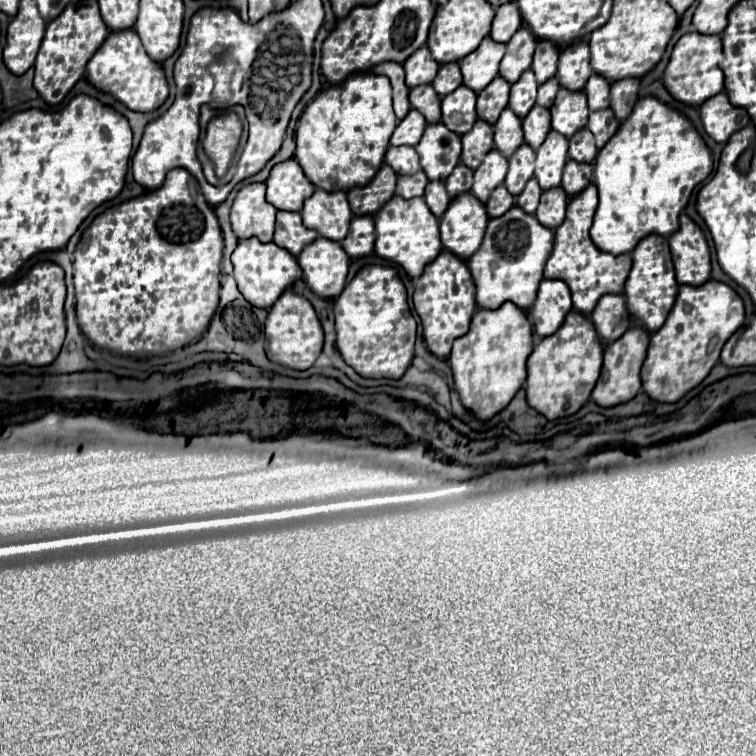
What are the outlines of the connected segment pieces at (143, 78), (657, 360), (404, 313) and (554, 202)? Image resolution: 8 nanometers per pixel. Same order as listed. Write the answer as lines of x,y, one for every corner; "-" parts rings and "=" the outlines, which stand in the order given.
134,29
112,31
106,37
104,45
88,61
86,77
96,89
114,95
132,111
142,111
142,113
154,111
168,99
168,83
164,77
164,69
160,67
160,63
148,57
=
720,281
704,285
680,285
676,303
666,323
652,333
646,361
642,365
642,389
650,399
660,403
676,403
690,389
700,385
716,365
722,345
744,323
744,303
738,293
=
368,265
344,287
334,301
336,347
344,361
362,377
400,379
414,357
416,319
410,313
404,283
394,267
=
562,187
548,189
540,197
540,205
536,211
536,219
550,229
556,229
566,215
566,205
568,205
568,195
564,193

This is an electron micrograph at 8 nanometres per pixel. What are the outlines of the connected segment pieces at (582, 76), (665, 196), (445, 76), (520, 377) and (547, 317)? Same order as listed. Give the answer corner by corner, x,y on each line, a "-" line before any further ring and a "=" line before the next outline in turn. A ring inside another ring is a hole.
576,41
560,53
556,77
562,87
570,91
582,91
592,73
590,49
586,41
=
656,97
640,99
594,163
594,183
600,197
590,229
594,245
600,251
622,255
650,233
672,235
694,187
710,173
712,155
694,125
=
446,63
446,65
440,65
440,71
436,75
436,79
432,81
432,87
436,89
436,93
440,97
452,93
456,87
462,85
462,73
460,73
460,67
458,63
=
510,301
494,311
478,309
472,317
470,331
454,341
450,353
450,367
462,405
474,411
480,421
502,411
526,381
526,359
530,353
532,325
522,309
=
544,279
538,289
538,297
530,309
536,333
540,337
556,333
570,309
572,299
568,285
560,279

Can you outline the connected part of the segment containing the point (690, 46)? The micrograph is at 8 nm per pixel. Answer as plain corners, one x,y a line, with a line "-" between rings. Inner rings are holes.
686,33
678,39
672,49
670,63
664,71
664,85
668,93
686,105
702,105
706,99
714,97
724,89
724,73
718,69
722,61
722,41
718,35
702,35
702,33

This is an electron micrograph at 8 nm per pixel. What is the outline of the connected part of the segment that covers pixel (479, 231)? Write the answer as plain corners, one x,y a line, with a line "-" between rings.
472,193
454,197
440,217
440,235
444,249
456,253
460,259
470,259
484,237
488,225
488,213

